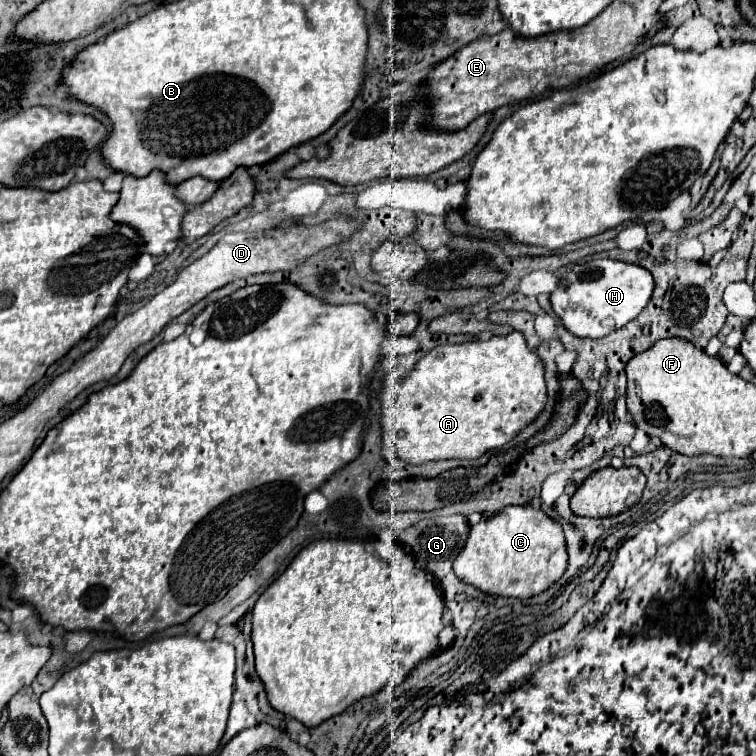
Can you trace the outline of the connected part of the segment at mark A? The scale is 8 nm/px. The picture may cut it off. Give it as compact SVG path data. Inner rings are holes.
M512 331L504 337L492 337L488 341L468 341L468 343L460 343L460 345L442 345L442 347L434 347L426 357L422 357L416 365L416 369L400 379L400 381L392 381L390 377L386 379L384 383L384 453L386 453L386 459L392 461L392 455L406 461L406 463L412 463L412 465L424 465L428 461L442 461L442 459L480 459L484 453L488 453L490 449L500 449L504 447L506 443L510 443L512 439L516 439L524 427L528 427L530 423L534 423L540 413L544 411L546 407L546 381L544 381L544 375L546 375L546 369L544 369L544 363L540 363L540 357L526 345L526 339L520 331Z

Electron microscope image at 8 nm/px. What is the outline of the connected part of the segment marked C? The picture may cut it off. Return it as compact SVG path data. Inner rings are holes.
M510 505L470 529L454 573L488 595L526 599L550 589L566 571L566 543L560 523L530 505Z

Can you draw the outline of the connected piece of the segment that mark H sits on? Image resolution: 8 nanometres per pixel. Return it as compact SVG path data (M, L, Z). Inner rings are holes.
M592 259L570 267L560 277L560 287L550 295L554 313L576 337L604 337L630 323L652 299L654 277L648 269L616 259Z

